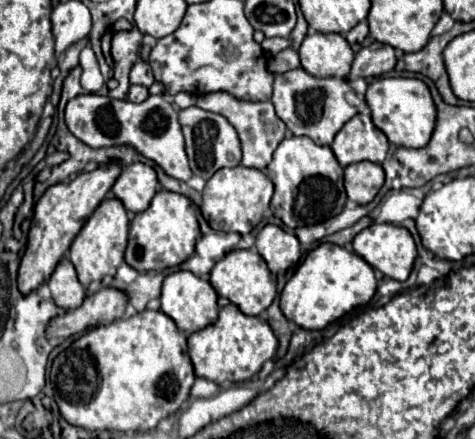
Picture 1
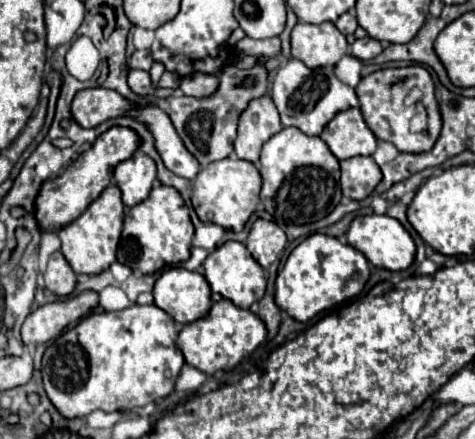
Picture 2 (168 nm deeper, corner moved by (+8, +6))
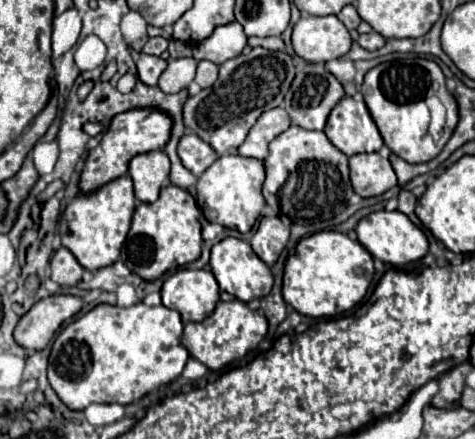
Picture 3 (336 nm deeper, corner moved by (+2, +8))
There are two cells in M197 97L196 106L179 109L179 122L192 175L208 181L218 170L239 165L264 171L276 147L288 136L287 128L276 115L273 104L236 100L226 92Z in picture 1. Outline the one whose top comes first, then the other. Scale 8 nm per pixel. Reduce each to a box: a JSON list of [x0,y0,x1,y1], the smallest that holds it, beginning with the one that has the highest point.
[[196,92,288,170],[179,106,241,181]]

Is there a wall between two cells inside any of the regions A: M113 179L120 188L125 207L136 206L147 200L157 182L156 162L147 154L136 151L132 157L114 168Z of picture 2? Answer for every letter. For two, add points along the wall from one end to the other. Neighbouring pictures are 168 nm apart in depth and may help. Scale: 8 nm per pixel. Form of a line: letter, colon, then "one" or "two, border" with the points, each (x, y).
A: one

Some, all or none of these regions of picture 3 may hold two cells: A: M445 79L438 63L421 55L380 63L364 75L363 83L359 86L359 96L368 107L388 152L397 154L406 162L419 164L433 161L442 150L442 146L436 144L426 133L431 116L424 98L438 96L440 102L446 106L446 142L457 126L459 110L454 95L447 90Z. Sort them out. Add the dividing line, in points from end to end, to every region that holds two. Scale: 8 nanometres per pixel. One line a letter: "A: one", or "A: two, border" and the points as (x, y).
A: one

